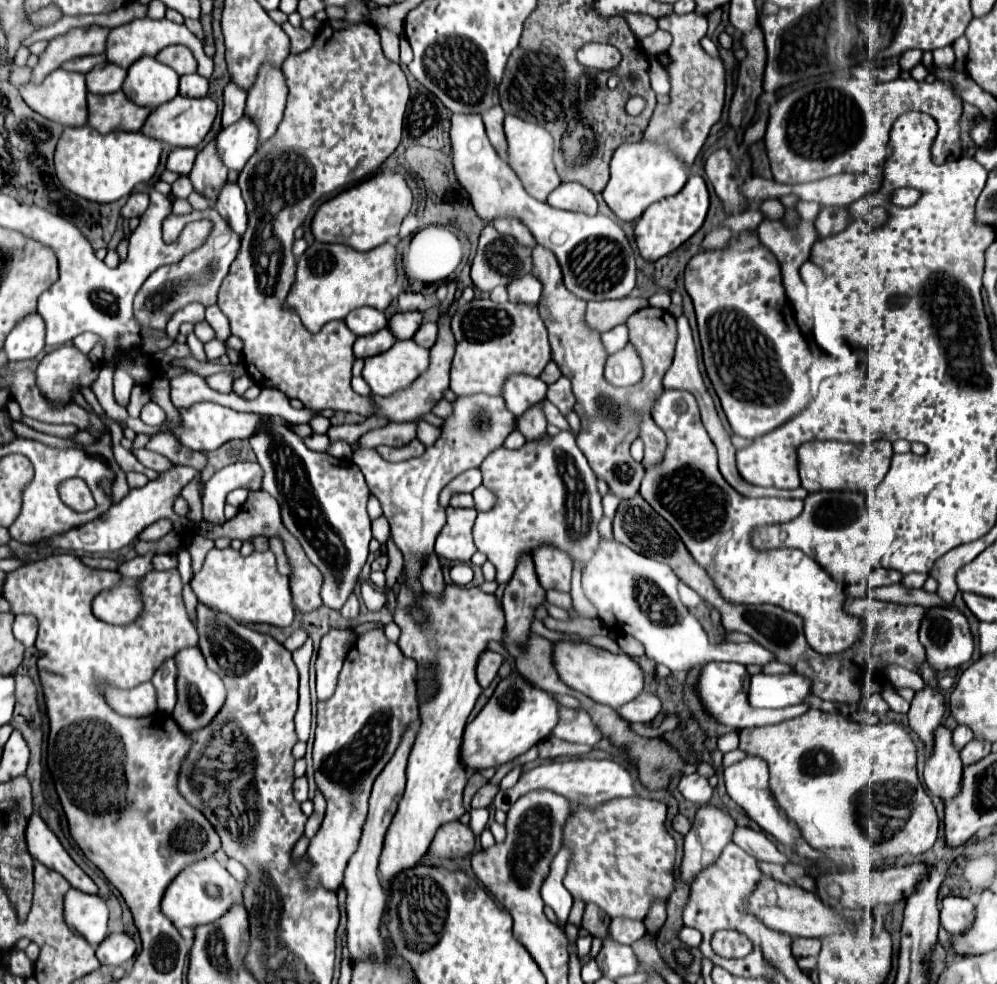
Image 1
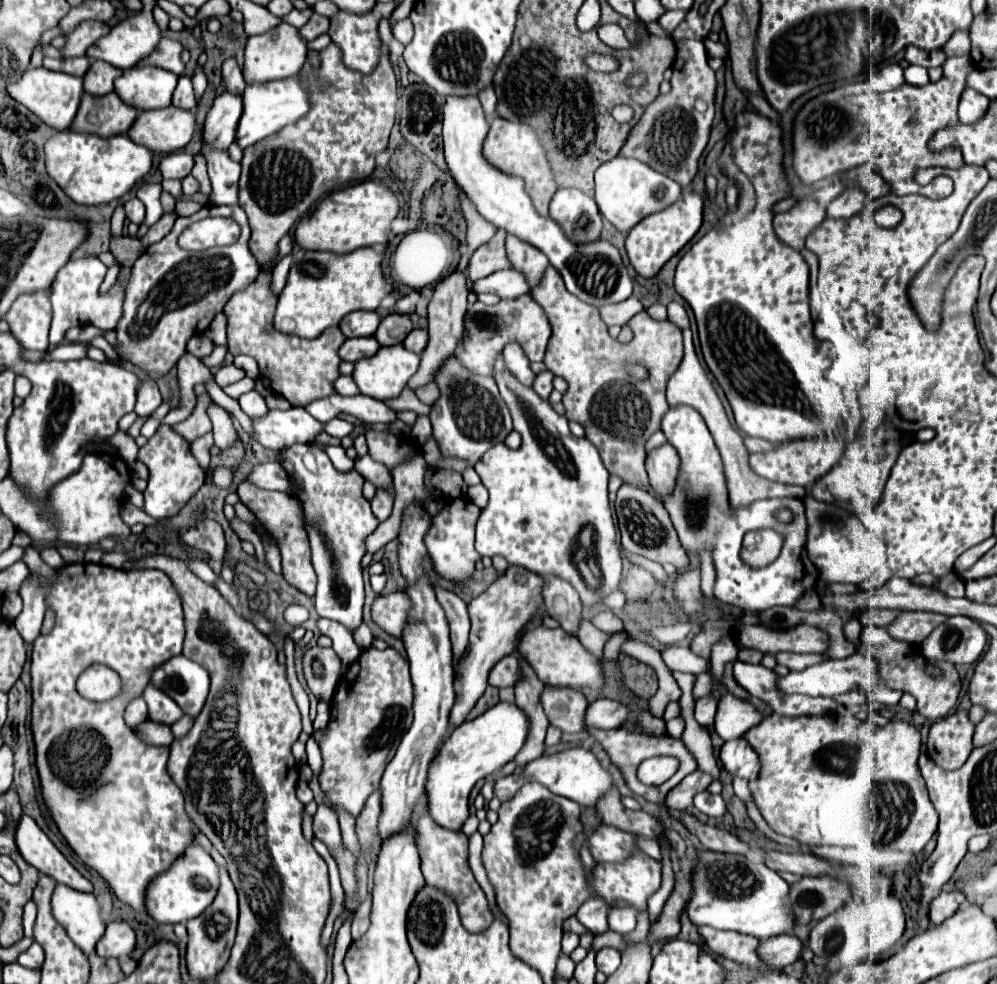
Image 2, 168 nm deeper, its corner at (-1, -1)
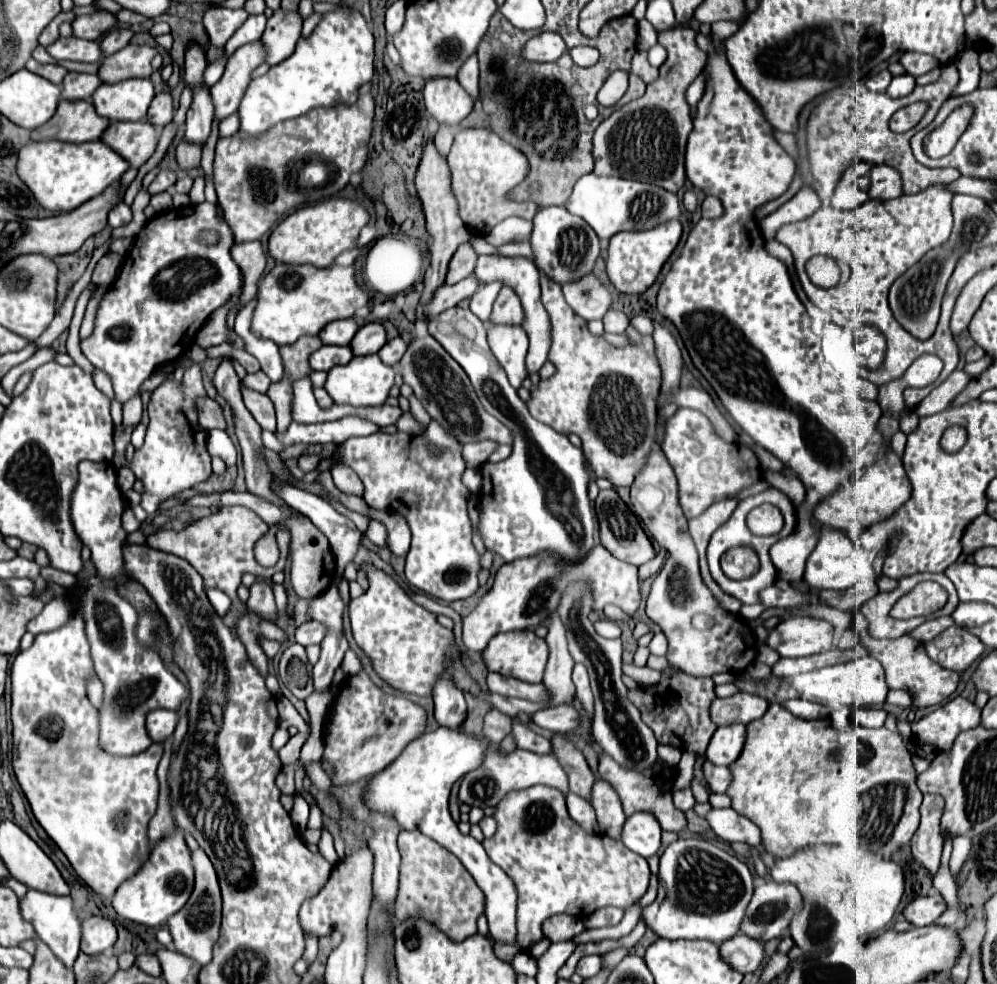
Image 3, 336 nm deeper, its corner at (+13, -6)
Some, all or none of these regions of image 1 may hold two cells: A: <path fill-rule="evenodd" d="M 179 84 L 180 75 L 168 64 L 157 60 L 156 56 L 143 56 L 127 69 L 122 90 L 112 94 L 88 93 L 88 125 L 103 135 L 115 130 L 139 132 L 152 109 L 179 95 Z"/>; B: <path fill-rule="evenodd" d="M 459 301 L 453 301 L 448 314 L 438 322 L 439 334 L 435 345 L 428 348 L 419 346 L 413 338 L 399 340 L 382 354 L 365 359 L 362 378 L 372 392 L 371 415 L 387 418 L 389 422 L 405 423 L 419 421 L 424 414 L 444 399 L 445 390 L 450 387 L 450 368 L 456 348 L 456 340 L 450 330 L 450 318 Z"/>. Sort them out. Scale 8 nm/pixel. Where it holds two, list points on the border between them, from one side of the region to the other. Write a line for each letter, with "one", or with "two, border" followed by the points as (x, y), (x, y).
A: two, border (121, 91), (135, 103), (146, 105), (151, 109)
B: two, border (430, 349), (429, 366), (426, 372), (408, 387), (397, 390), (390, 395), (372, 395)

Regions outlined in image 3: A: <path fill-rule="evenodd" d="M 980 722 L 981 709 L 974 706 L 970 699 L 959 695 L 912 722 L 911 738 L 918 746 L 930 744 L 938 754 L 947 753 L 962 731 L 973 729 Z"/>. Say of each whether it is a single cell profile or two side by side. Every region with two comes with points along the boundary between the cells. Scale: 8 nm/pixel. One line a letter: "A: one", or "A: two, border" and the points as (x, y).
A: one

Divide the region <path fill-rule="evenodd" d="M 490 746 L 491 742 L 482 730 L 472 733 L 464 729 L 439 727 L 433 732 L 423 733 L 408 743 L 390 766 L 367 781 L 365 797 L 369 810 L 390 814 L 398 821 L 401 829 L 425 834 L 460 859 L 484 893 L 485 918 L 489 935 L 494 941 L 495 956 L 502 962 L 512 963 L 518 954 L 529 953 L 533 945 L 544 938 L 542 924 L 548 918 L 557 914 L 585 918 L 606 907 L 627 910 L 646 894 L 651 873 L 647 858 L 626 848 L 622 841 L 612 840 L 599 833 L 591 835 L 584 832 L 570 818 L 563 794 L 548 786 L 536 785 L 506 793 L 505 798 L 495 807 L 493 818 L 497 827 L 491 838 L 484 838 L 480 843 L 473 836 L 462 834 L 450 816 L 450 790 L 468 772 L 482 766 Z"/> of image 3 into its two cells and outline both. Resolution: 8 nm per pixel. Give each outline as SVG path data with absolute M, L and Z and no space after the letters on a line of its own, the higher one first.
M439 727L433 732L423 733L408 743L390 766L367 781L365 797L369 810L390 814L401 829L421 832L456 855L484 893L485 918L491 939L511 943L515 942L517 931L514 881L492 863L478 840L458 830L448 807L452 786L468 772L482 766L490 746L491 742L482 730L472 733L464 729Z
M536 785L525 790L510 791L498 802L494 810L496 832L491 838L482 840L482 847L492 863L514 881L517 892L515 942L494 942L495 956L502 962L512 963L521 952L529 950L544 936L542 924L557 914L585 918L596 910L616 907L627 910L646 894L651 873L647 858L624 846L622 841L612 840L603 834L588 834L570 818L565 797L558 790Z

